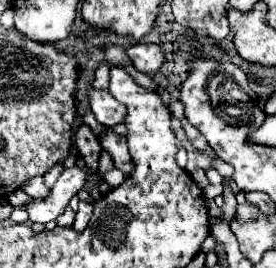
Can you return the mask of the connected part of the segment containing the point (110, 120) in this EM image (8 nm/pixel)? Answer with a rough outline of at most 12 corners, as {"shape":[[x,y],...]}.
{"shape":[[89,85],[87,99],[101,125],[125,121],[125,105],[109,89]]}

